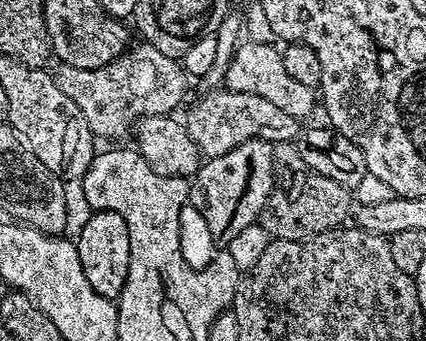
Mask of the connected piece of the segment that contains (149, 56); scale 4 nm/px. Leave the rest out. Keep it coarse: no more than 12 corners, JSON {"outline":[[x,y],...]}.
{"outline":[[132,45],[105,68],[58,67],[96,139],[123,138],[187,94],[176,59]]}

